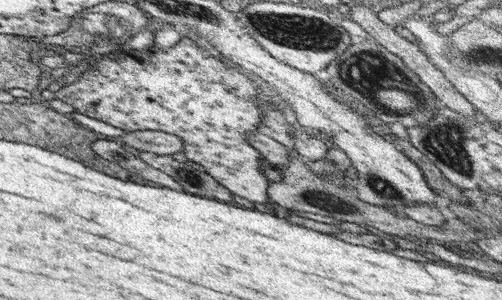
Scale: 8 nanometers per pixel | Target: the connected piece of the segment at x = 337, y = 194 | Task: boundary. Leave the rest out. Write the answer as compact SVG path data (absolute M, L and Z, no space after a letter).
M259 123L257 131L273 138L276 142L287 146L291 150L289 155L289 163L285 167L281 168L283 179L279 183L271 182L267 189L269 202L275 202L285 207L288 210L295 211L307 211L307 213L317 213L317 215L327 215L327 217L333 217L333 219L339 219L339 221L349 221L349 223L366 224L380 229L390 235L399 235L399 237L405 237L417 245L427 245L431 243L432 239L441 241L446 245L460 244L463 247L467 242L475 242L478 238L485 235L485 231L477 229L476 232L472 227L467 226L461 219L459 219L450 208L440 206L441 213L445 217L445 222L441 226L435 227L435 225L425 225L419 223L411 218L404 218L394 215L393 212L389 212L382 206L376 206L358 198L358 194L353 190L347 189L347 187L338 186L333 182L319 176L318 173L313 172L307 165L306 160L299 155L299 152L294 149L293 141L287 134L277 133L263 123Z

